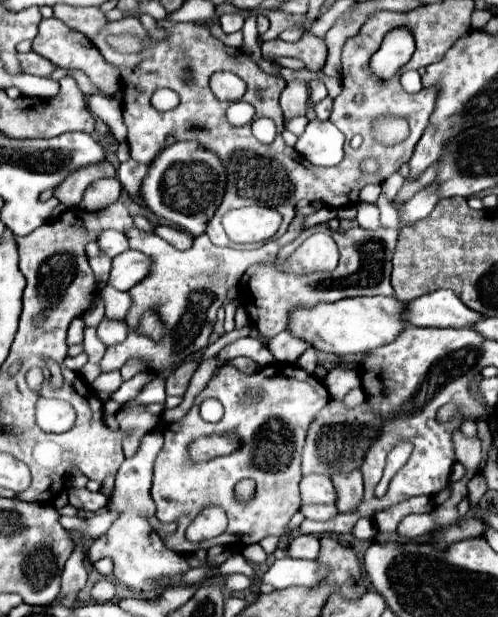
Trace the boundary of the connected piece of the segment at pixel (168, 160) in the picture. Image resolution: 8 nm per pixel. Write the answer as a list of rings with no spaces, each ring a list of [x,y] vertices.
[[[182,141],[170,145],[158,159],[152,161],[148,175],[142,181],[140,195],[144,205],[162,219],[178,225],[190,235],[198,237],[204,233],[206,223],[212,219],[218,209],[226,187],[226,173],[222,161],[212,153],[200,147],[198,143]]]

